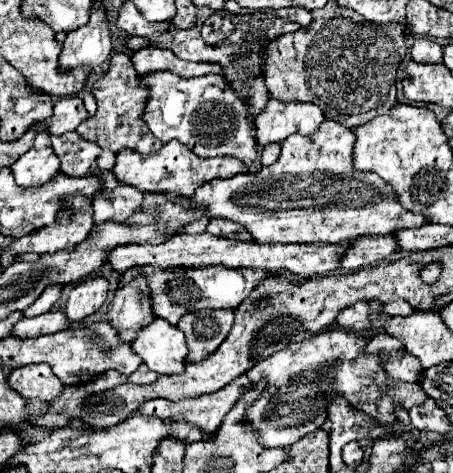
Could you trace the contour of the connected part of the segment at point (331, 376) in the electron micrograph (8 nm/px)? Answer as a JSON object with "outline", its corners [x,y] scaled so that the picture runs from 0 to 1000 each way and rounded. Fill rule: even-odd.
{"outline":[[[742,700],[742,708],[689,708],[649,734],[623,738],[592,759],[570,763],[552,784],[543,784],[556,822],[565,810],[587,805],[583,835],[547,860],[547,903],[574,920],[583,945],[631,949],[675,915],[706,907],[737,831],[759,835],[786,865],[812,873],[843,899],[870,894],[865,865],[874,852],[887,852],[892,865],[936,852],[940,831],[927,810],[865,805],[839,776],[834,751],[799,746],[808,721],[812,708],[795,712],[759,700]]]}

